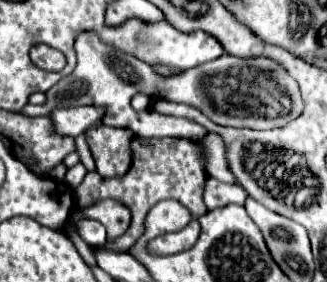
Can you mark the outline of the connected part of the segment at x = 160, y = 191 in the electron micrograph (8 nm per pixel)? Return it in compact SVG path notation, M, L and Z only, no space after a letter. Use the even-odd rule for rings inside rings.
M134 138L132 150L134 150L134 160L128 174L124 174L122 178L104 180L98 172L88 172L82 184L74 190L78 208L88 208L94 202L104 200L106 192L108 194L112 192L112 200L122 202L132 214L130 226L122 236L114 240L106 240L104 246L94 246L94 250L102 248L102 250L126 252L136 242L136 238L144 232L144 218L148 210L160 200L174 198L182 202L190 210L190 214L194 214L194 218L200 218L202 214L208 212L208 208L202 202L202 186L206 180L206 170L202 162L202 148L198 146L198 142L186 138Z

